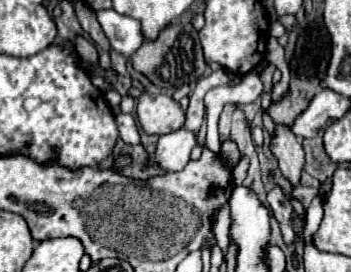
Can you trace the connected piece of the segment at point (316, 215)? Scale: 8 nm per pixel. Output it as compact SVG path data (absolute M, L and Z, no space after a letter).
M316 196L306 211L306 227L304 240L306 243L313 243L313 236L318 230L323 218L323 200Z

